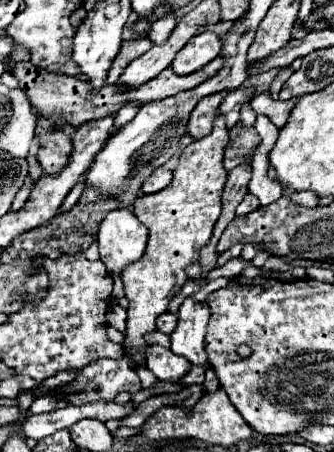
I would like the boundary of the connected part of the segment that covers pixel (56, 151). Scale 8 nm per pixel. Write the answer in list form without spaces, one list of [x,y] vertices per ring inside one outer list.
[[[42,129],[38,133],[38,139],[42,143],[38,151],[38,161],[44,173],[50,177],[58,177],[60,171],[70,163],[70,153],[72,153],[70,135],[58,129]]]

